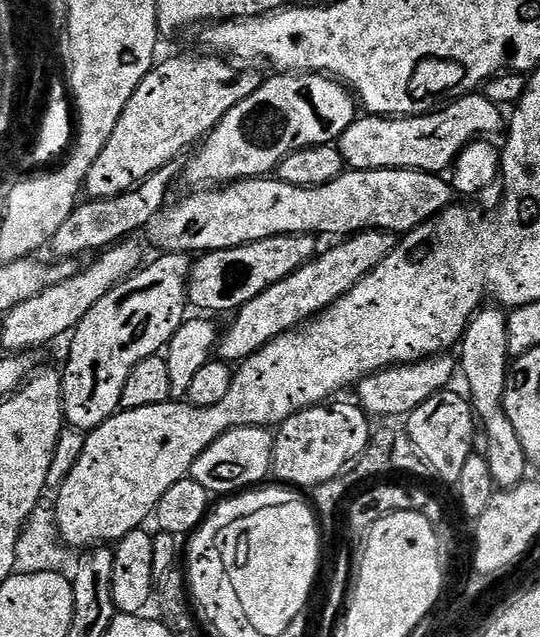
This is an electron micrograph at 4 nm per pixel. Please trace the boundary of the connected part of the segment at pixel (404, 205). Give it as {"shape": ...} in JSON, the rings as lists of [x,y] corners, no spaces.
{"shape":[[[346,169],[345,173],[339,175],[335,180],[331,180],[322,186],[292,186],[286,182],[282,182],[273,176],[263,178],[244,178],[241,182],[230,182],[220,188],[205,188],[200,192],[193,192],[190,198],[185,198],[182,202],[177,202],[174,206],[171,204],[162,208],[147,223],[147,231],[149,230],[149,242],[153,246],[158,246],[158,251],[168,252],[171,254],[189,254],[196,252],[208,252],[210,250],[230,250],[233,246],[242,246],[248,242],[255,240],[267,240],[271,236],[279,236],[280,234],[312,234],[314,236],[322,236],[321,234],[341,234],[337,236],[352,236],[368,231],[370,228],[376,228],[382,232],[392,232],[397,236],[404,236],[409,231],[415,229],[416,226],[425,226],[430,220],[437,217],[442,210],[446,209],[454,201],[455,191],[448,181],[444,182],[441,174],[428,174],[422,170],[354,170]]]}

